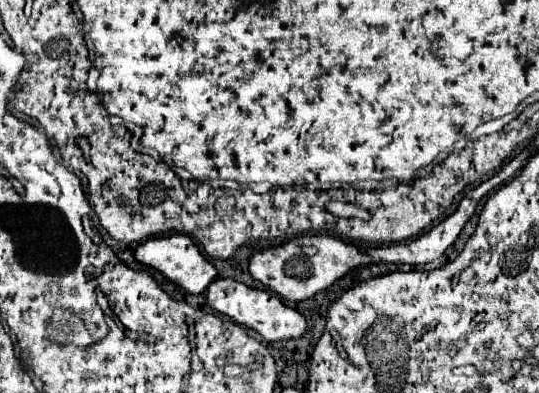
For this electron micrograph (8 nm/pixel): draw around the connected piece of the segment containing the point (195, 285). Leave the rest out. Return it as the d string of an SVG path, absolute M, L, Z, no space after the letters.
M175 233L175 235L167 235L167 237L155 237L145 241L143 245L137 247L135 251L135 259L141 261L143 265L155 267L157 271L161 271L167 279L175 281L177 285L181 285L187 293L199 295L205 293L207 287L217 279L217 269L213 263L209 263L197 249L197 245L191 241L189 235L183 233Z

